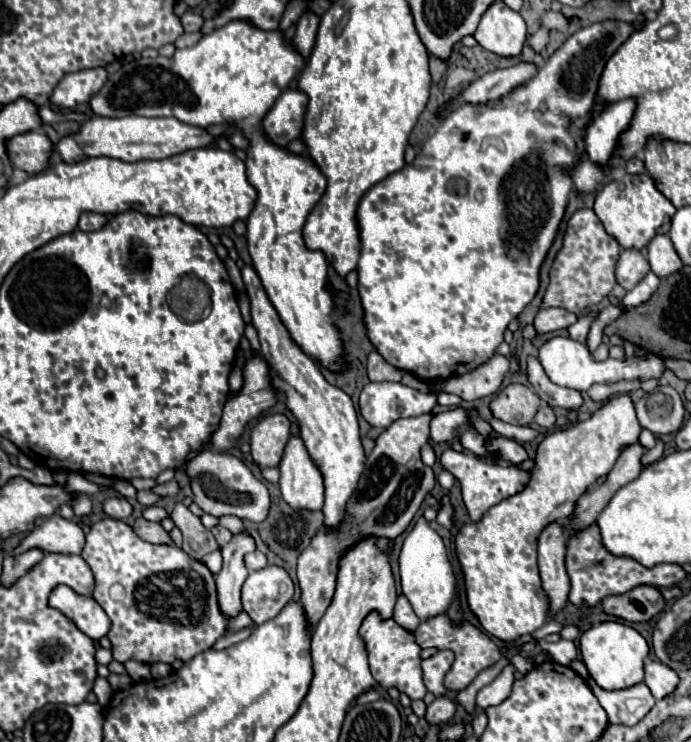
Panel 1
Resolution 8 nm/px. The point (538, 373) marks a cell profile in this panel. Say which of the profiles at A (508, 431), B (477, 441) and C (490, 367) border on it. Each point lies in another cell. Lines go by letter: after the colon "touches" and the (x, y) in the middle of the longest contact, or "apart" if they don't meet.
A: apart
B: apart
C: apart

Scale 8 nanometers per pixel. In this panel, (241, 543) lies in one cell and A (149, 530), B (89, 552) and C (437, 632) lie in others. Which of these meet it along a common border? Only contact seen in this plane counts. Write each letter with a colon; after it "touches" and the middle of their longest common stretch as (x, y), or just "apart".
A: apart
B: touches (218, 602)
C: apart

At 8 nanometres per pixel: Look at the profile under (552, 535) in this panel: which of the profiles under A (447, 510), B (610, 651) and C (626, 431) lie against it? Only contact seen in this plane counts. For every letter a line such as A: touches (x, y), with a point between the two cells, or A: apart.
A: apart
B: apart
C: touches (538, 566)

